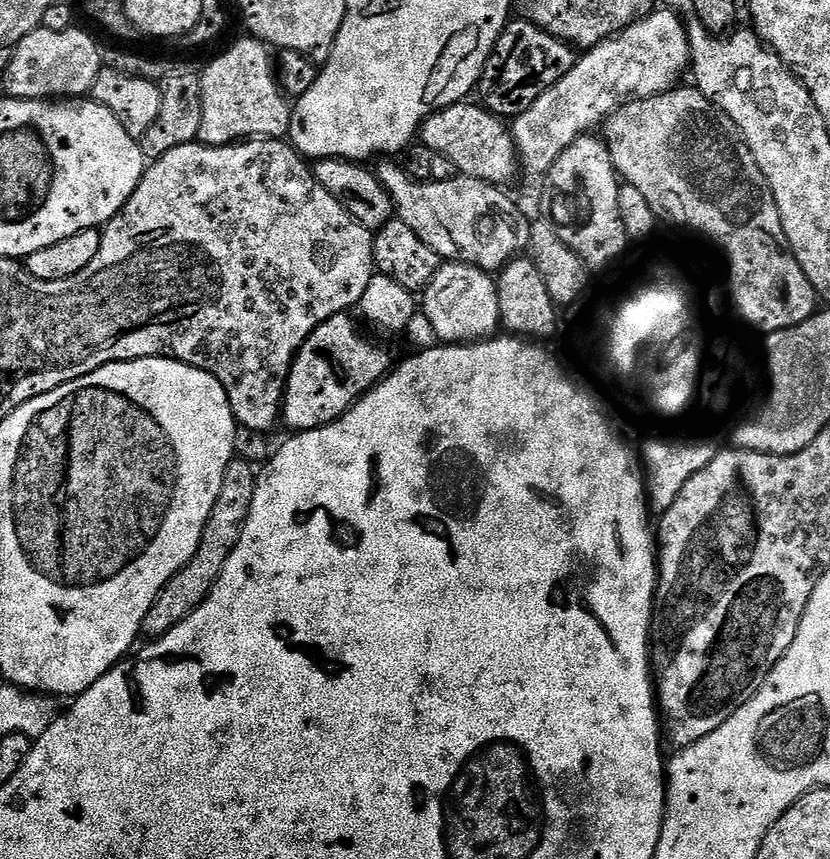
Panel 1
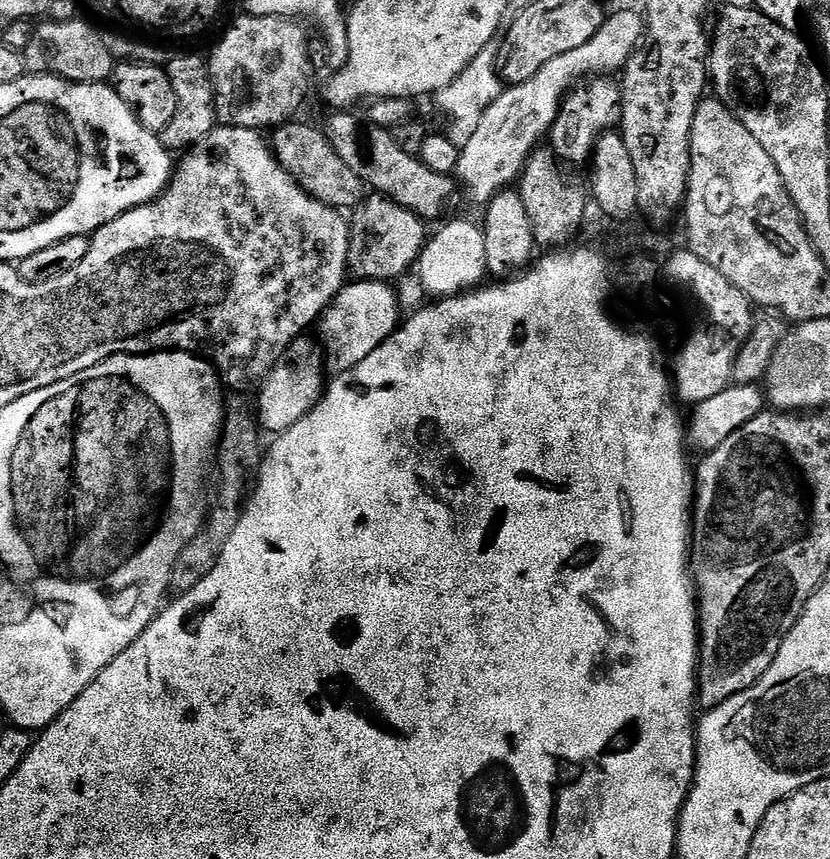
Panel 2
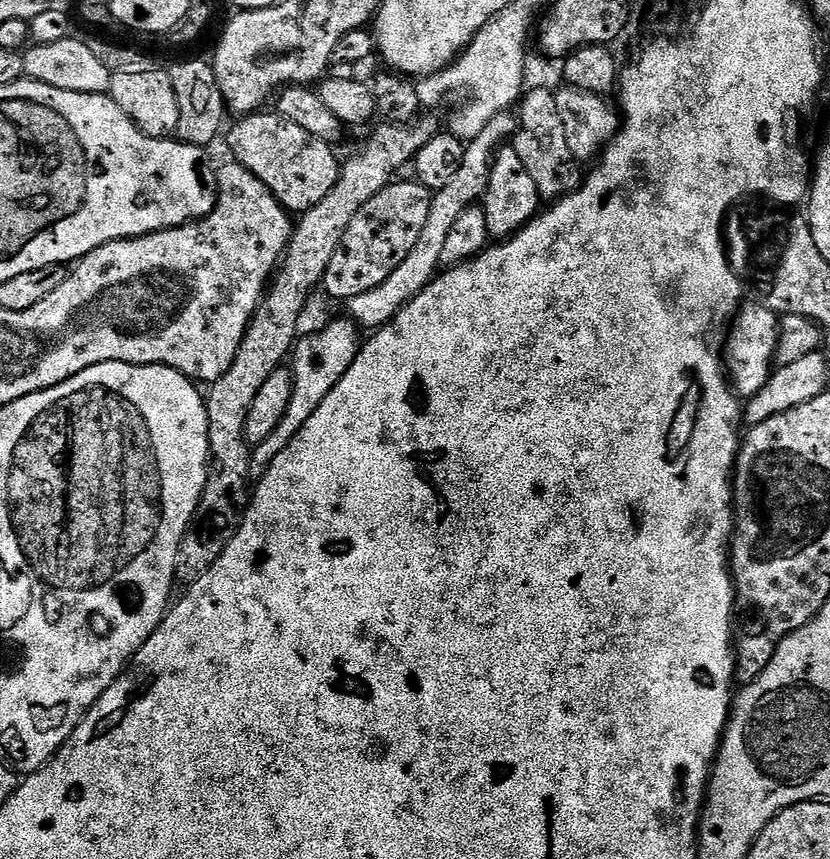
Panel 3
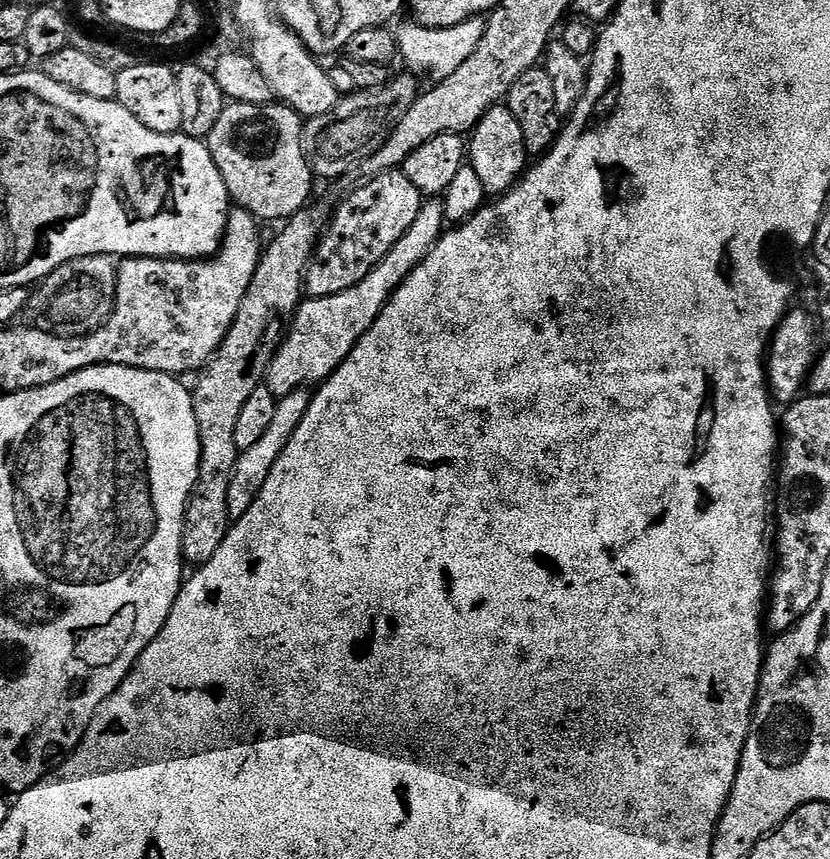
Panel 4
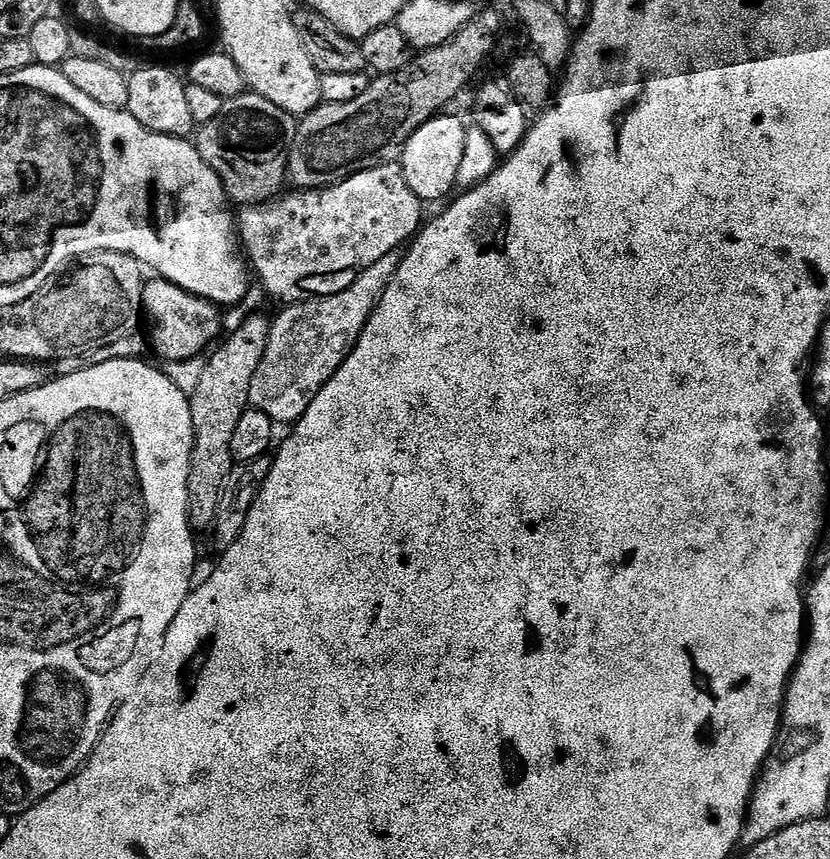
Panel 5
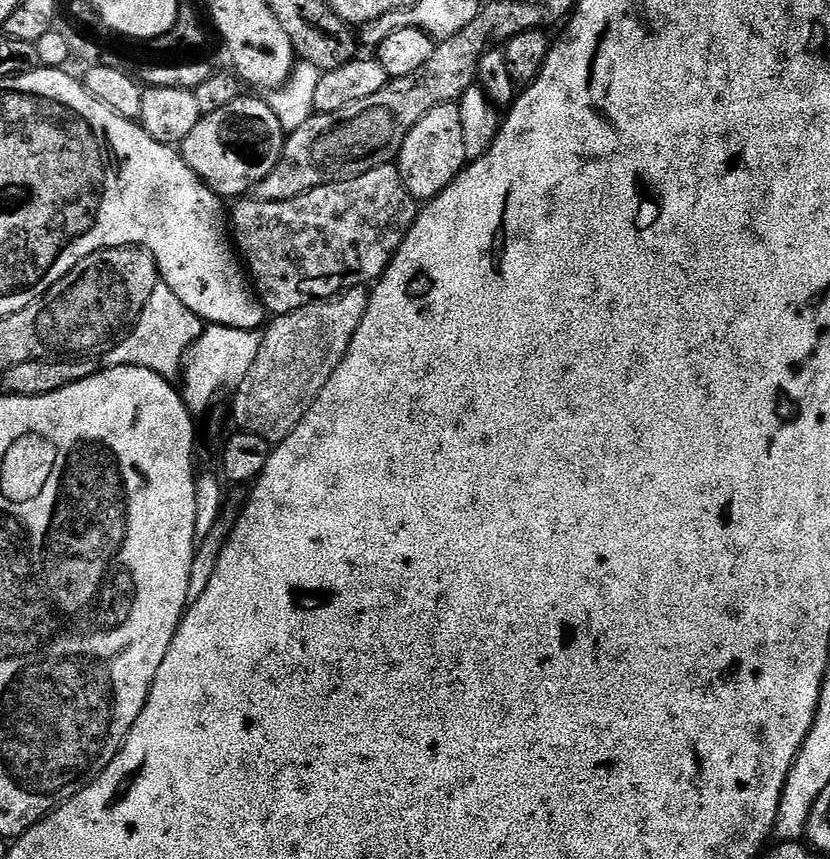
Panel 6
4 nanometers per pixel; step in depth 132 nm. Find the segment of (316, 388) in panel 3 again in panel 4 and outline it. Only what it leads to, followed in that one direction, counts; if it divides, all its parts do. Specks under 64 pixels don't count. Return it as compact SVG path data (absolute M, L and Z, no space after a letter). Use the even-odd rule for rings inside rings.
M307 391L292 392L288 396L277 399L274 419L270 422L270 427L266 429L266 434L262 434L259 442L254 442L250 450L241 452L238 462L234 466L234 474L230 478L230 490L228 491L228 514L233 521L240 520L250 506L262 494L262 486L266 486L266 478L270 478L270 470L274 470L274 462L282 458L282 450L290 446L290 438L294 438L294 430L302 426L302 418L306 418L306 410L310 403L310 396Z

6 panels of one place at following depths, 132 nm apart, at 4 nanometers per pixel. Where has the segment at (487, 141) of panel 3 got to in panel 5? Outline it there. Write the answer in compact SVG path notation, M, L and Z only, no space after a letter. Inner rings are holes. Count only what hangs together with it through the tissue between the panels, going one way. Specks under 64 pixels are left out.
M399 251L386 254L386 258L374 262L370 270L362 270L360 277L346 290L333 296L317 296L299 304L289 304L277 320L271 321L266 354L262 354L254 382L250 382L248 402L255 411L266 414L276 426L295 425L302 414L306 414L318 390L330 382L358 342L372 311L398 270L400 257Z

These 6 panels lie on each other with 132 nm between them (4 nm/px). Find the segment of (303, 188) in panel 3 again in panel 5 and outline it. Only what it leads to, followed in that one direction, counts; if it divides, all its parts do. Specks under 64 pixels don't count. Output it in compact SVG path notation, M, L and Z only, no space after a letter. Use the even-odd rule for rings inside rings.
M253 92L225 99L222 110L210 122L201 125L196 134L196 145L202 158L218 174L224 192L236 205L245 207L262 206L273 201L285 185L288 171L289 150L292 148L297 121L272 102Z

